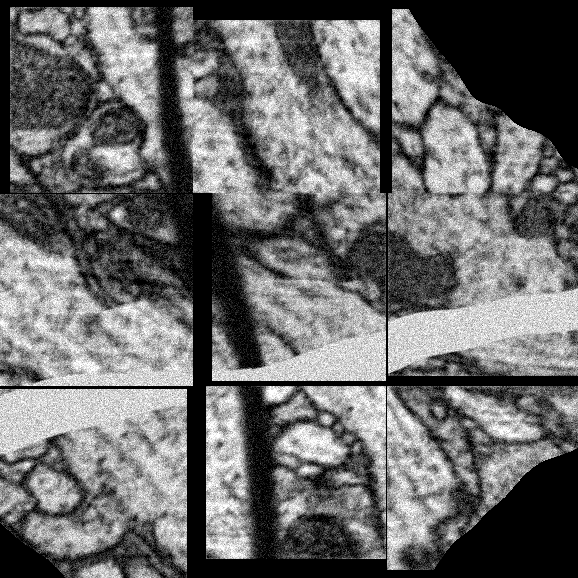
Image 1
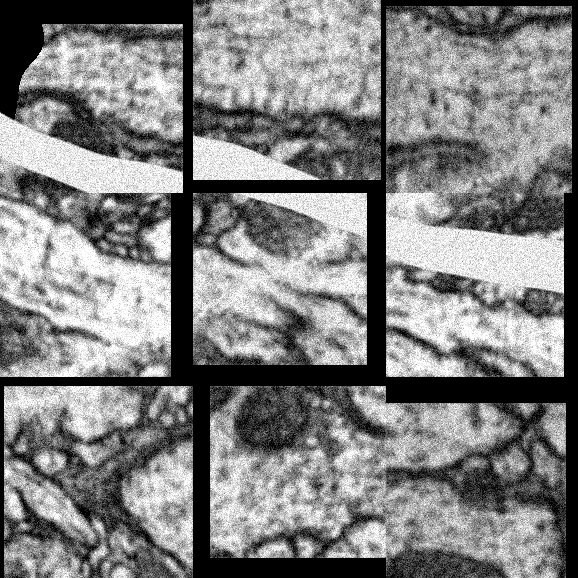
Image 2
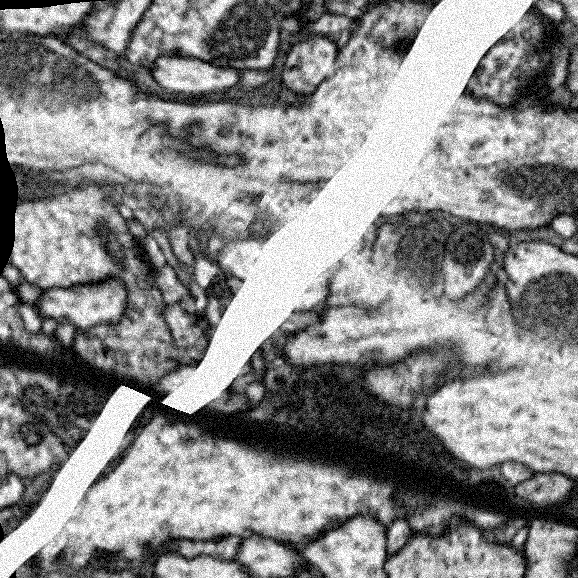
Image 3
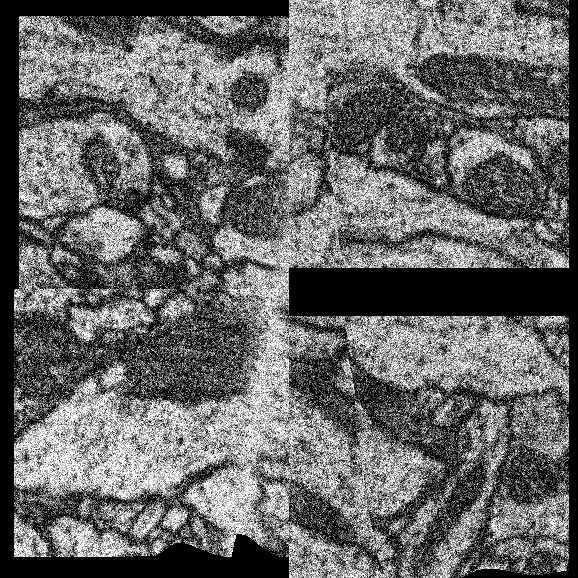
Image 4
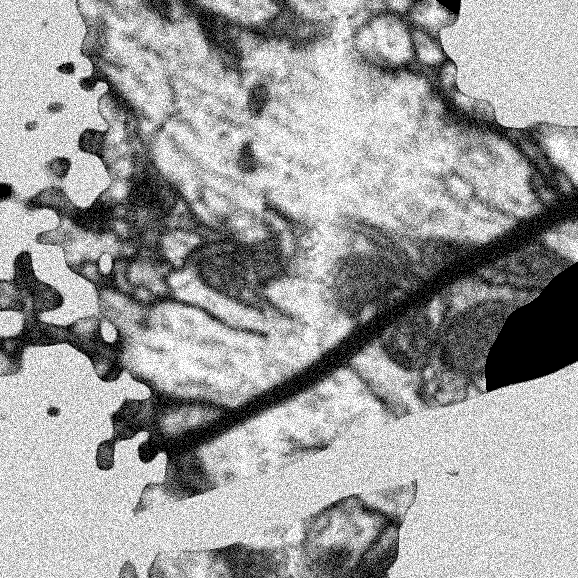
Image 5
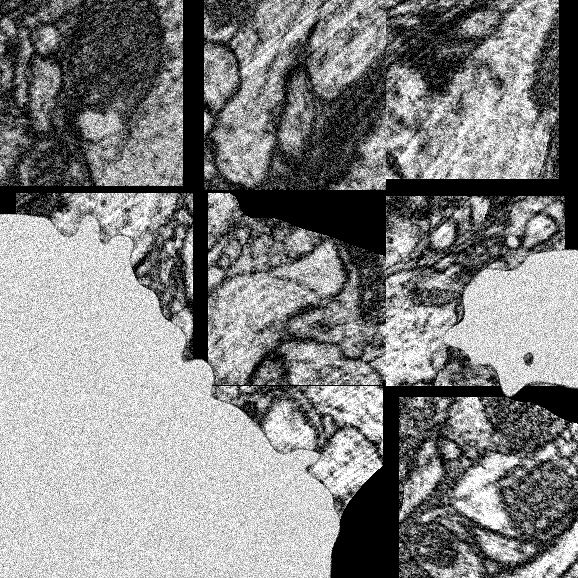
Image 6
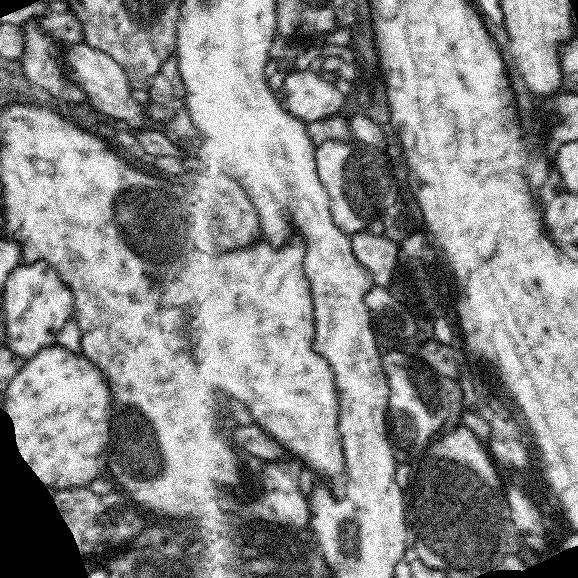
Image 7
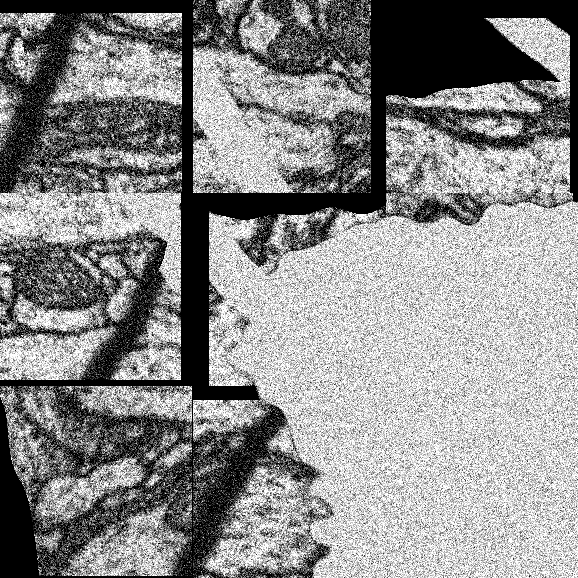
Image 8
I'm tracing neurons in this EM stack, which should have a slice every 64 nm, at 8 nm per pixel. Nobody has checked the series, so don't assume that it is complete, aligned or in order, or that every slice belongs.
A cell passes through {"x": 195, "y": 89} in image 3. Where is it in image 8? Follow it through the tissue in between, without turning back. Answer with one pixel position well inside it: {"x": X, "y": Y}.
{"x": 507, "y": 128}

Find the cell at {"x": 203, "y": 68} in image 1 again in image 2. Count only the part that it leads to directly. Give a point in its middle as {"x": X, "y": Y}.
{"x": 513, "y": 467}

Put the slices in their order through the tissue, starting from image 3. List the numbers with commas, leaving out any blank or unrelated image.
3, 6, 4, 5, 8, 1, 7, 2

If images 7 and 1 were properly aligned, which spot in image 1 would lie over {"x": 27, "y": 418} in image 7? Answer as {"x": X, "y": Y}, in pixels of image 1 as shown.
{"x": 397, "y": 24}

